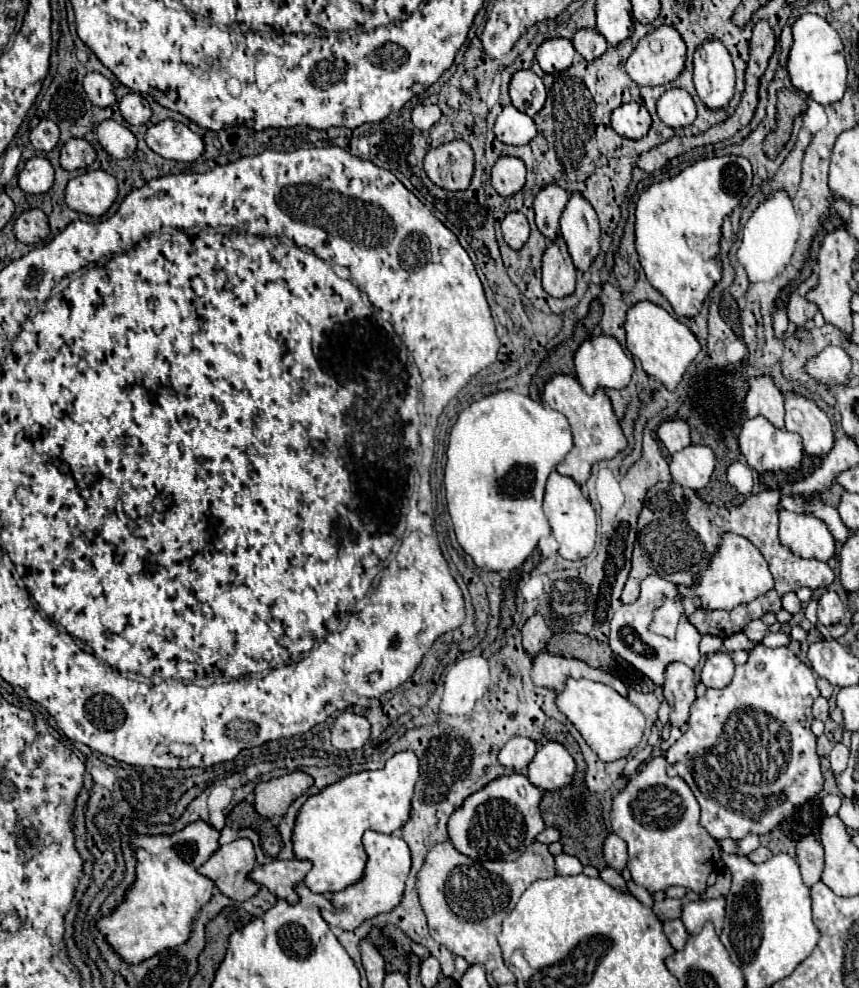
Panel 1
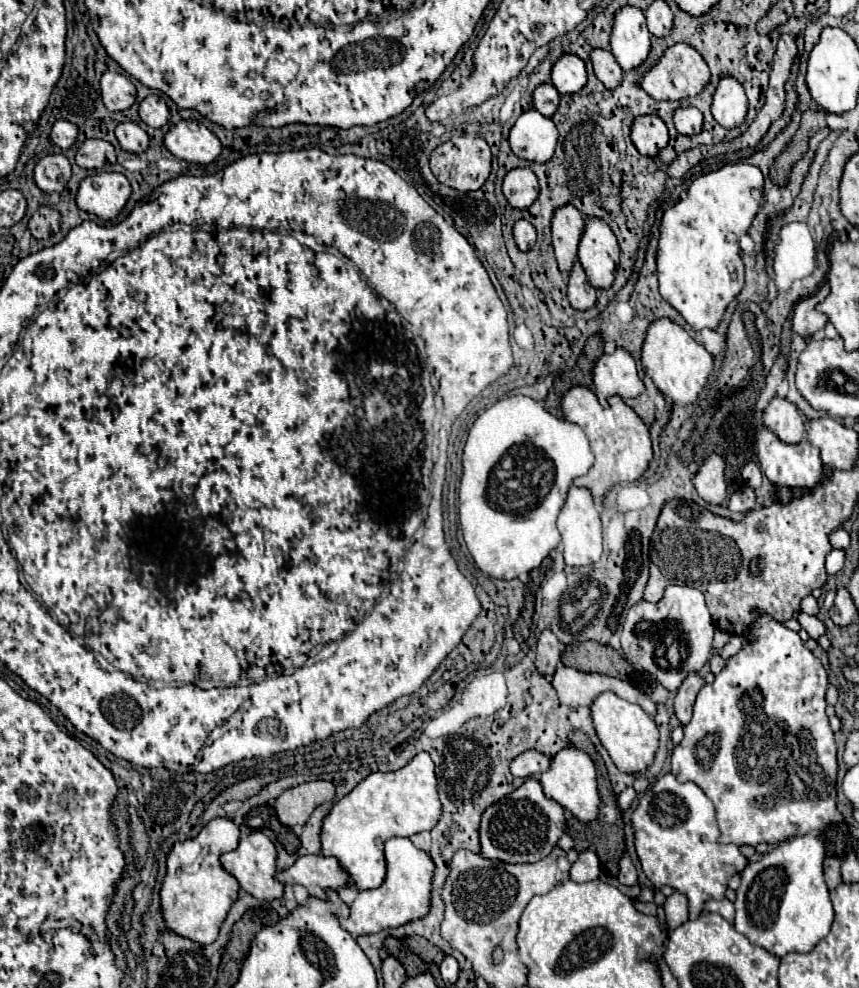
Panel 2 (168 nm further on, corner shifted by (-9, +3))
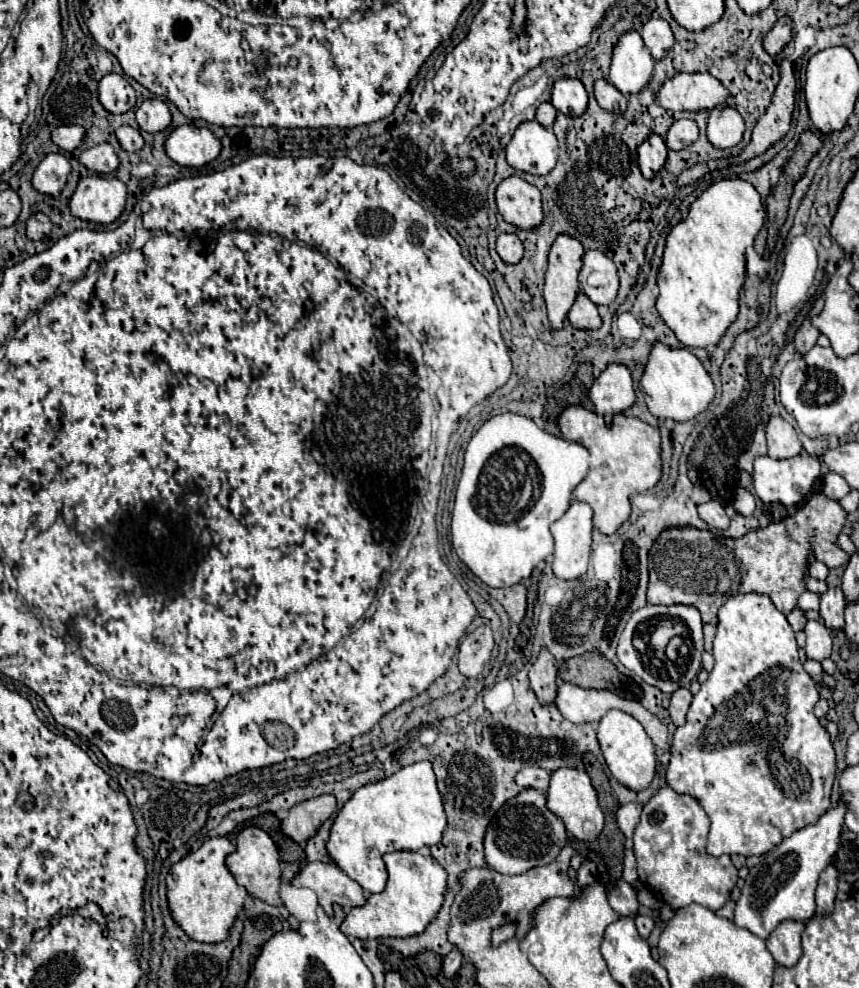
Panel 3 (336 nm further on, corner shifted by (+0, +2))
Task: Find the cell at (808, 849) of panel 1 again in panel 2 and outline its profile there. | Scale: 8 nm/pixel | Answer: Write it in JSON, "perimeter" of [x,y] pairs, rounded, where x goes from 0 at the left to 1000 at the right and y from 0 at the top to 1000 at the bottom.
{"perimeter":[[[960,868],[960,893],[965,901],[972,901],[979,895],[979,870]]]}

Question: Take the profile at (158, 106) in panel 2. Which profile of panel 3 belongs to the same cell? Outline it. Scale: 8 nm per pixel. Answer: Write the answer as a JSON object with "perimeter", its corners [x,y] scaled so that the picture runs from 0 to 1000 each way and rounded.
{"perimeter":[[[170,100],[158,110],[158,124],[170,135],[184,135],[198,127],[200,118],[196,112],[196,106],[186,100]]]}

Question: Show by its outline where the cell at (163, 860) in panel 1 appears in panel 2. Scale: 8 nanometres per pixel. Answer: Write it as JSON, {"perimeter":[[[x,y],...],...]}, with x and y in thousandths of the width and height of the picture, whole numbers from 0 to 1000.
{"perimeter":[[[250,828],[232,842],[229,848],[206,852],[201,856],[187,897],[187,919],[194,941],[234,955],[253,951],[255,939],[278,907],[278,893],[257,877],[255,866],[274,860],[276,854],[278,838],[267,828]]]}

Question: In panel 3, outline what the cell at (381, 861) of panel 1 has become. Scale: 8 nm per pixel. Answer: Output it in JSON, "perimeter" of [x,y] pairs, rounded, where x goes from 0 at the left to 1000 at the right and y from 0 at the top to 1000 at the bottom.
{"perimeter":[[[459,861],[447,865],[452,880],[452,894],[447,902],[435,904],[424,916],[410,918],[396,936],[400,946],[416,950],[438,950],[438,948],[475,948],[487,946],[508,928],[517,908],[519,882],[491,861]]]}

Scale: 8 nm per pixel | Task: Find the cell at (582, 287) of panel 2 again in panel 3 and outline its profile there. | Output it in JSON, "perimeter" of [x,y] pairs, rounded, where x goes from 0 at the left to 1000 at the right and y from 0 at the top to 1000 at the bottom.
{"perimeter":[[[680,295],[671,299],[671,307],[666,309],[666,315],[661,315],[661,325],[671,333],[696,333],[701,327],[694,309],[685,303],[685,299],[680,299]]]}

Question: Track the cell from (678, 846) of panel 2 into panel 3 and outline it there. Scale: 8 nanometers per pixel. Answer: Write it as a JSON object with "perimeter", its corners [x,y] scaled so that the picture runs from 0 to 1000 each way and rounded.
{"perimeter":[[[771,797],[750,817],[738,839],[740,880],[747,894],[766,904],[782,920],[815,914],[827,922],[836,922],[847,910],[859,882],[850,865],[829,867],[822,863],[827,829],[822,821],[803,805],[789,805],[780,797]]]}

